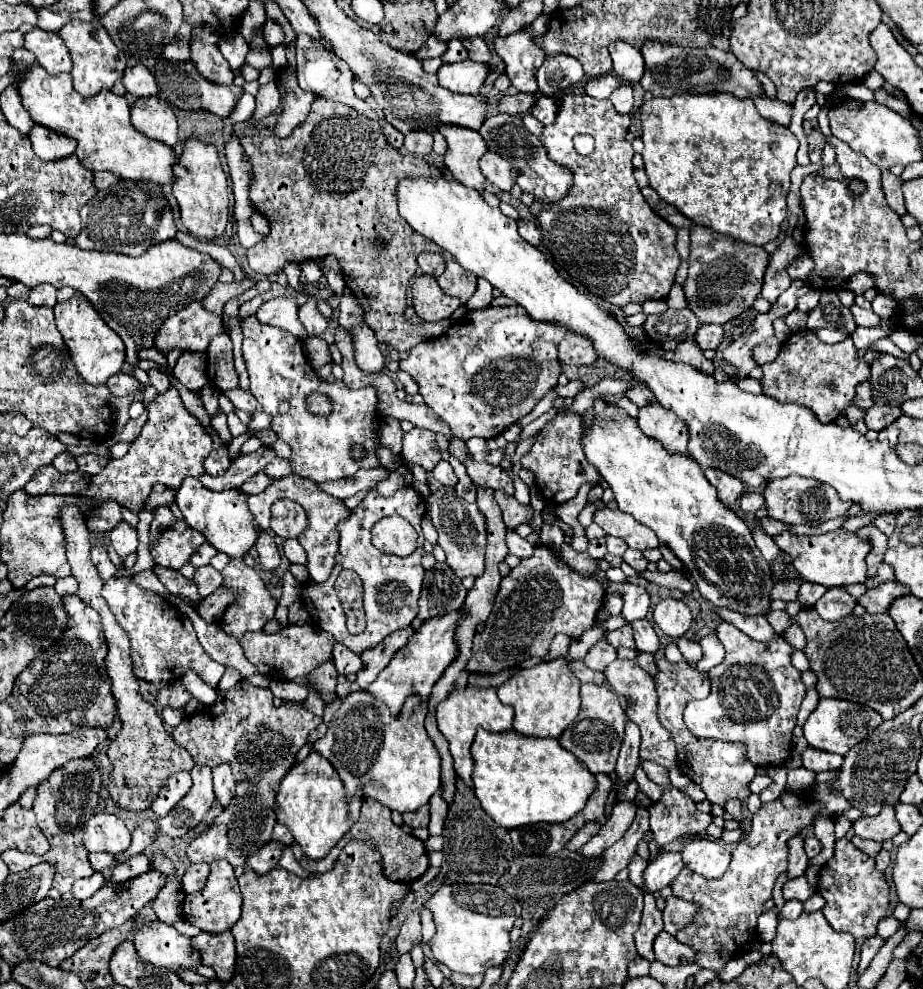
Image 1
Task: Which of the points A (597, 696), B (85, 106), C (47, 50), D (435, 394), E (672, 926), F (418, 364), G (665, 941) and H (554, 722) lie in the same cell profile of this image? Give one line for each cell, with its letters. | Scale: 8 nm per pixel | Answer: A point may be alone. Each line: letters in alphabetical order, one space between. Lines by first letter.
A
B
C
D F
E
G
H

